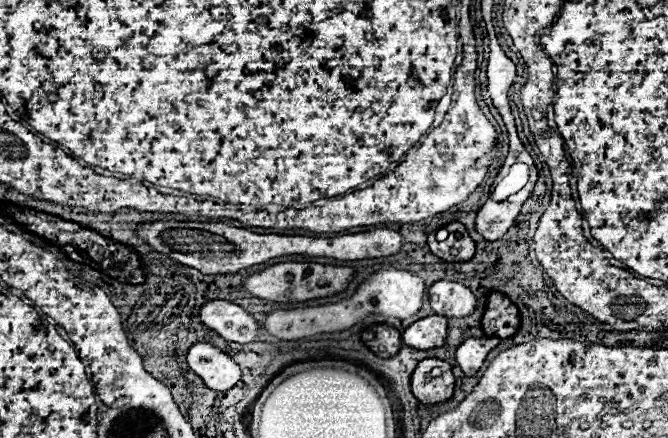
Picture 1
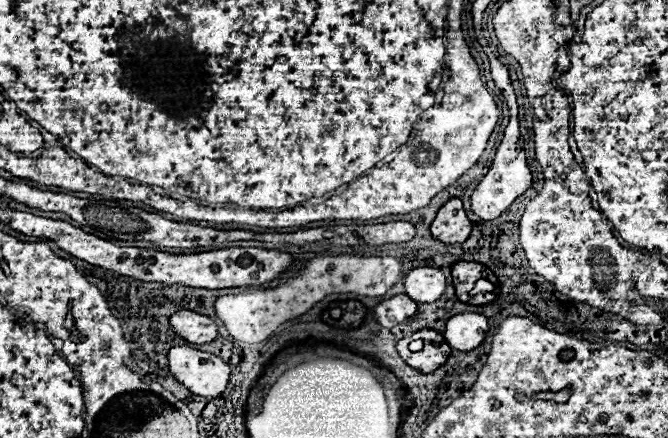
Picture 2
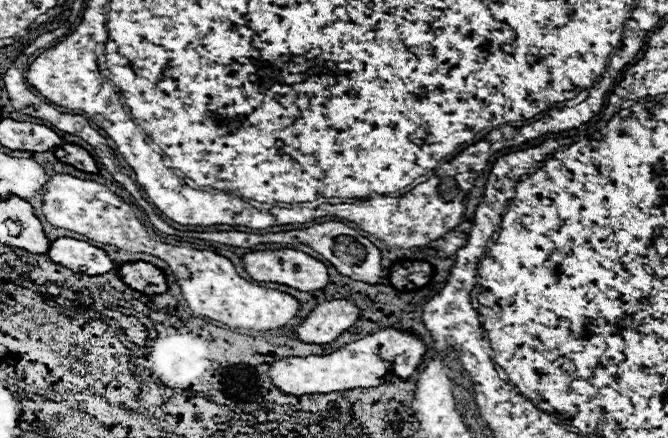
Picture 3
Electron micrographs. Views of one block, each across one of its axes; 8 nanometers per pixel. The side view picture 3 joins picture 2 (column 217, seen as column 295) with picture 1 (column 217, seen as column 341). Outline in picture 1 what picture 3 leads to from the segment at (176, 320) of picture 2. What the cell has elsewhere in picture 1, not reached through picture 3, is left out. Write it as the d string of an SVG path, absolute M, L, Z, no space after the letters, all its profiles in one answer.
M226 300L206 302L204 306L200 306L198 316L208 330L236 344L254 342L260 328L258 322L248 312L244 312L238 304Z

